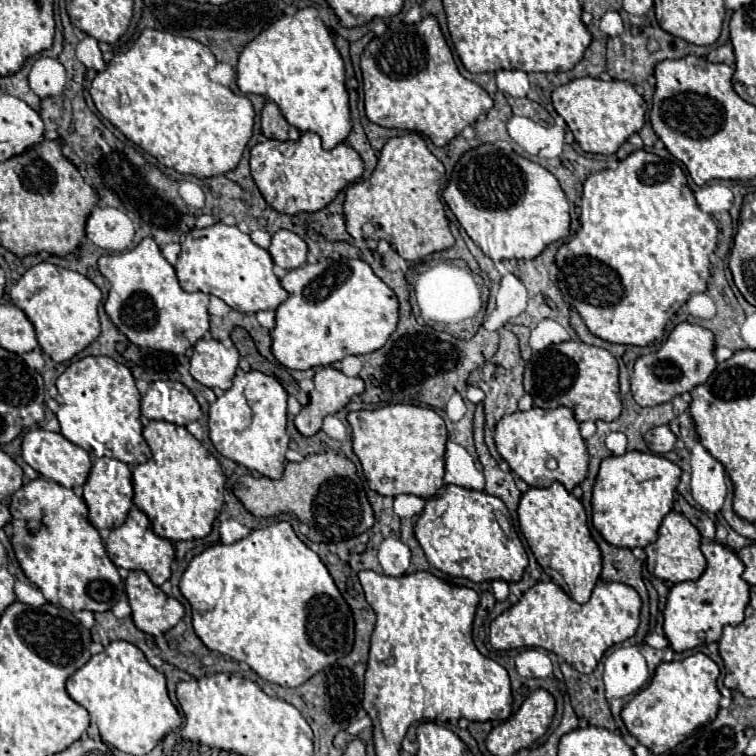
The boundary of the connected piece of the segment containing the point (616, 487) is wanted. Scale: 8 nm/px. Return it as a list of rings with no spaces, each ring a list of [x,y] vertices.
[[[627,452],[623,456],[609,456],[601,462],[597,482],[593,488],[593,526],[601,532],[601,536],[621,548],[645,548],[653,540],[657,540],[659,526],[669,510],[673,510],[675,490],[679,484],[681,468],[669,462],[665,456],[659,454],[645,454],[645,452]]]

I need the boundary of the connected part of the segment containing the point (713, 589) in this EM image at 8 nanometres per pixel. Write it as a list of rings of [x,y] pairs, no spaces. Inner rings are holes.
[[[705,540],[701,544],[701,552],[707,560],[707,570],[703,576],[693,582],[675,584],[667,596],[663,630],[675,652],[685,652],[703,644],[717,642],[721,638],[723,626],[737,626],[743,622],[743,612],[749,604],[751,586],[741,578],[745,564],[739,560],[739,556],[715,540]]]

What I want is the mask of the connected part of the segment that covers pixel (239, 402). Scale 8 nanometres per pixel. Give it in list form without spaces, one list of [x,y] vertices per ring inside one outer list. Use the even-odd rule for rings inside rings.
[[[239,370],[233,378],[233,386],[211,404],[209,434],[213,446],[225,458],[249,470],[257,470],[267,478],[281,478],[289,444],[285,388],[277,382],[277,378],[263,372]]]

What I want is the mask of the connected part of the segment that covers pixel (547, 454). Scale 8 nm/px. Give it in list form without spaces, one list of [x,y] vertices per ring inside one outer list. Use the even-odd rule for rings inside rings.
[[[565,406],[553,408],[553,410],[531,408],[527,412],[517,410],[509,416],[503,416],[497,422],[495,444],[501,458],[507,460],[511,470],[529,486],[549,488],[553,482],[561,482],[567,490],[573,490],[587,476],[589,454],[587,454],[585,440],[581,438],[581,432],[579,432],[579,422],[575,420],[571,408],[565,408]],[[551,458],[557,460],[555,470],[547,468],[547,462]]]

